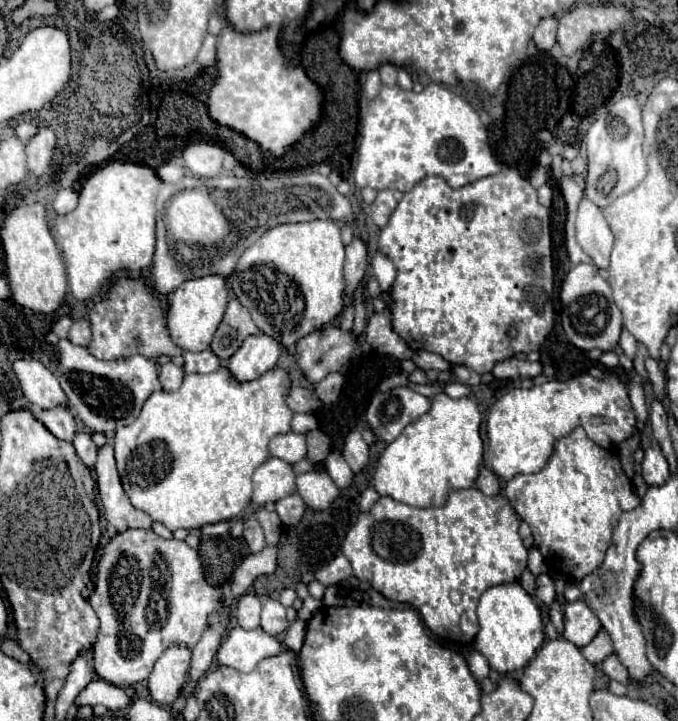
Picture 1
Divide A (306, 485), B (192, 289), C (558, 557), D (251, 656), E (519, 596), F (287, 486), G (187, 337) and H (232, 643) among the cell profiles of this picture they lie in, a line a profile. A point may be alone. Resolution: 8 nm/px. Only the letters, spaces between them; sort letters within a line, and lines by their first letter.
A
B G
C
D H
E
F

